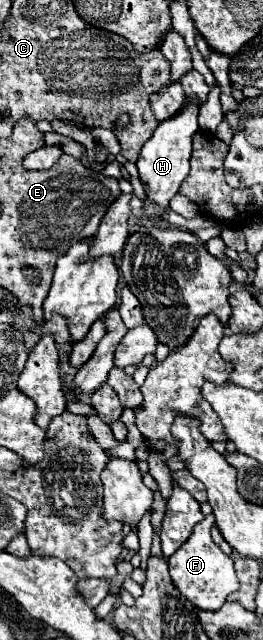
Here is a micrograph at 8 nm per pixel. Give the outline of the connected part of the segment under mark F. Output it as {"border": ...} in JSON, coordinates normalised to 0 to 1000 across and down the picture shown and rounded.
{"border":[[[810,803],[779,806],[764,819],[741,822],[726,841],[635,875],[665,919],[757,953],[833,953],[856,944],[863,931],[909,919],[909,906],[886,891],[886,875],[848,866],[840,856],[802,844],[810,816]]]}

